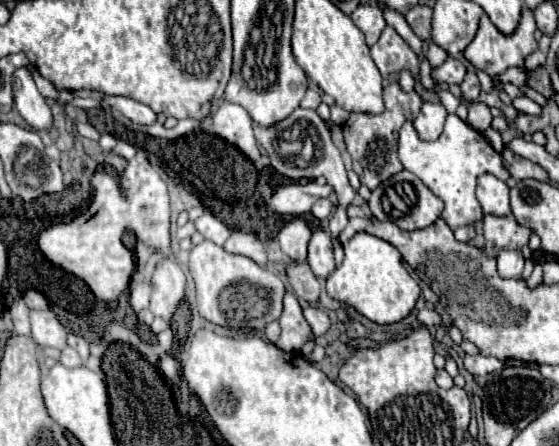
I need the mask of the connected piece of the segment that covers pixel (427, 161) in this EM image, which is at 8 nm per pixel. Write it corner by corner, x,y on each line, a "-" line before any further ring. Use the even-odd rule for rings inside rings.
448,114
444,130
440,138
434,142
420,140
414,132
412,122
404,122
398,134
398,158
408,172
416,174
444,202
442,220
450,226
450,230
476,224
484,218
484,212
474,194
476,180
480,174
492,174
504,182
510,178
510,172
506,170
502,156
490,146
484,134
470,128
456,114

